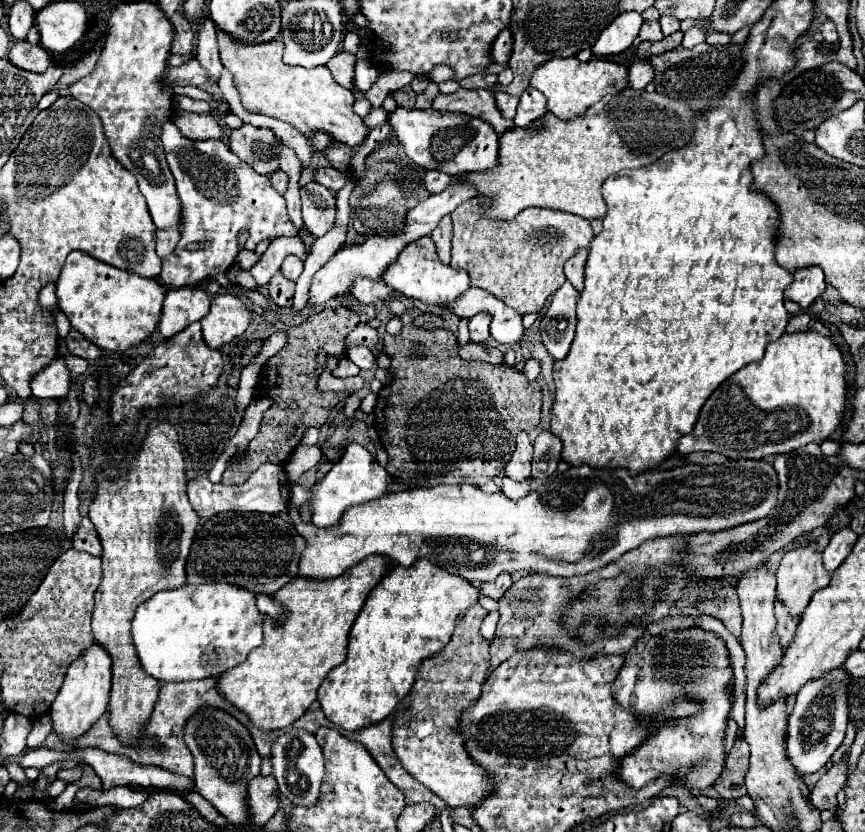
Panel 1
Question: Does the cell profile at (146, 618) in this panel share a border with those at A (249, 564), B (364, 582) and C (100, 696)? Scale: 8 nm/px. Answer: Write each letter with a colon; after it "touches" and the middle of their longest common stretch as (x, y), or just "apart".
A: touches (224, 581)
B: touches (249, 653)
C: apart

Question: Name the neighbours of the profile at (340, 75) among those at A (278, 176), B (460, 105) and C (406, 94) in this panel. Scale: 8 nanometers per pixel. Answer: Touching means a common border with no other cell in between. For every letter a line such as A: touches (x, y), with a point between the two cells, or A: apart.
A: apart
B: apart
C: apart

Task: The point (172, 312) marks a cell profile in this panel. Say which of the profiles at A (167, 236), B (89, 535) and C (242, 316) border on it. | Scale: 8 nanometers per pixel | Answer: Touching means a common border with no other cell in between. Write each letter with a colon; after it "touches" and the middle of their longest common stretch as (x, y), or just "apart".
A: apart
B: apart
C: touches (209, 309)

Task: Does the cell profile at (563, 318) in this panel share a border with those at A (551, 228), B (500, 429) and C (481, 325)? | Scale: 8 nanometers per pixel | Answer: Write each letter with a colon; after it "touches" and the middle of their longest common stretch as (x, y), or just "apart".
A: touches (556, 290)
B: apart
C: apart

